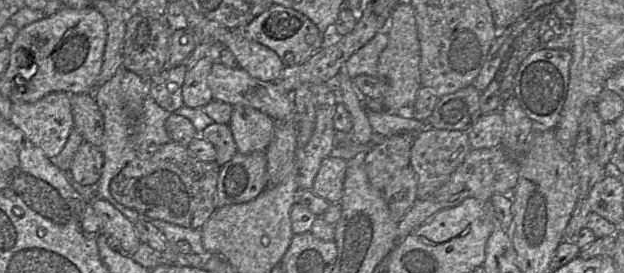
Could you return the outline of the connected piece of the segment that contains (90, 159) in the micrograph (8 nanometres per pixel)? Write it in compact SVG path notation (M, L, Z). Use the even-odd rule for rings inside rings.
M84 141L74 155L70 174L83 186L96 185L102 174L104 156L101 148Z

